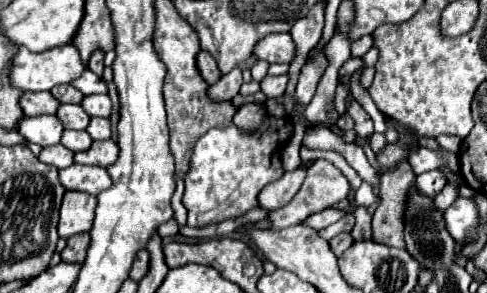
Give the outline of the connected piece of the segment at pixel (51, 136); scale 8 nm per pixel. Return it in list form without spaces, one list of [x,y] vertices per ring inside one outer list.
[[[57,116],[23,118],[19,124],[19,134],[39,146],[57,144],[61,140],[61,132],[63,132],[63,126]]]

